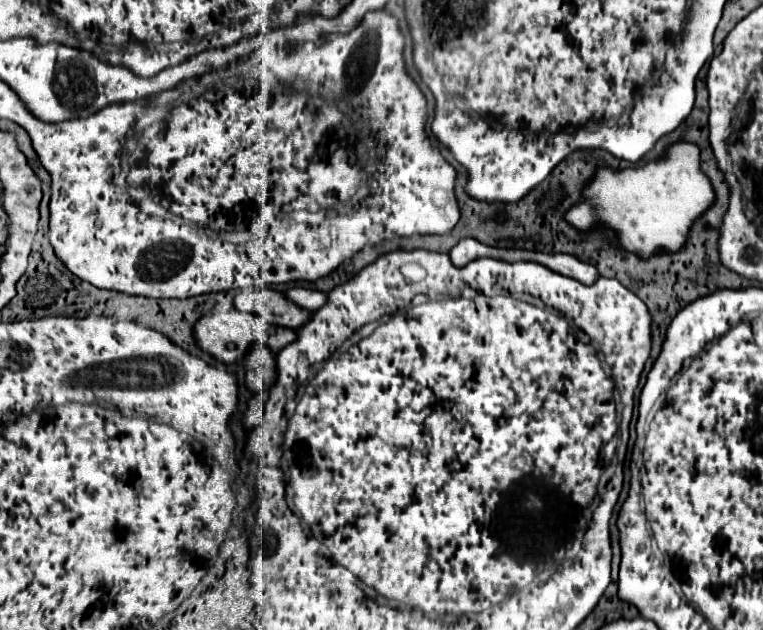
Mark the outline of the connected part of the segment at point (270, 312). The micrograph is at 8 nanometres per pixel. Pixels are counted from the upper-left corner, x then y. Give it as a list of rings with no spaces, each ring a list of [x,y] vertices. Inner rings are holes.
[[[247,289],[241,297],[235,297],[235,309],[251,311],[261,315],[271,325],[283,325],[291,329],[299,329],[309,321],[311,311],[301,311],[301,307],[293,307],[283,293],[273,289]]]

